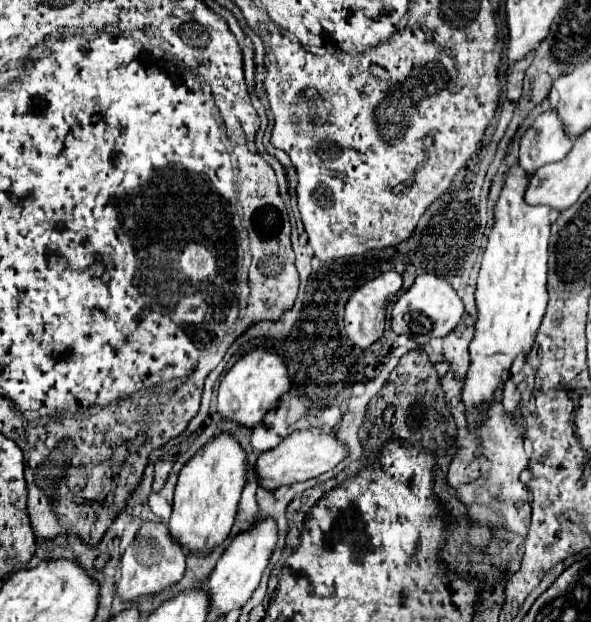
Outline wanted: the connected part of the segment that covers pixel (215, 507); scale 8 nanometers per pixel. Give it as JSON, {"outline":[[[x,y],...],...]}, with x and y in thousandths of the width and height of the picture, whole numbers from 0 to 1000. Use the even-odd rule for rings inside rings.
{"outline":[[[387,695],[364,698],[337,727],[316,740],[303,759],[296,781],[293,826],[286,833],[286,852],[303,868],[330,887],[354,887],[381,868],[391,855],[401,810],[418,775],[418,730],[404,707]]]}

